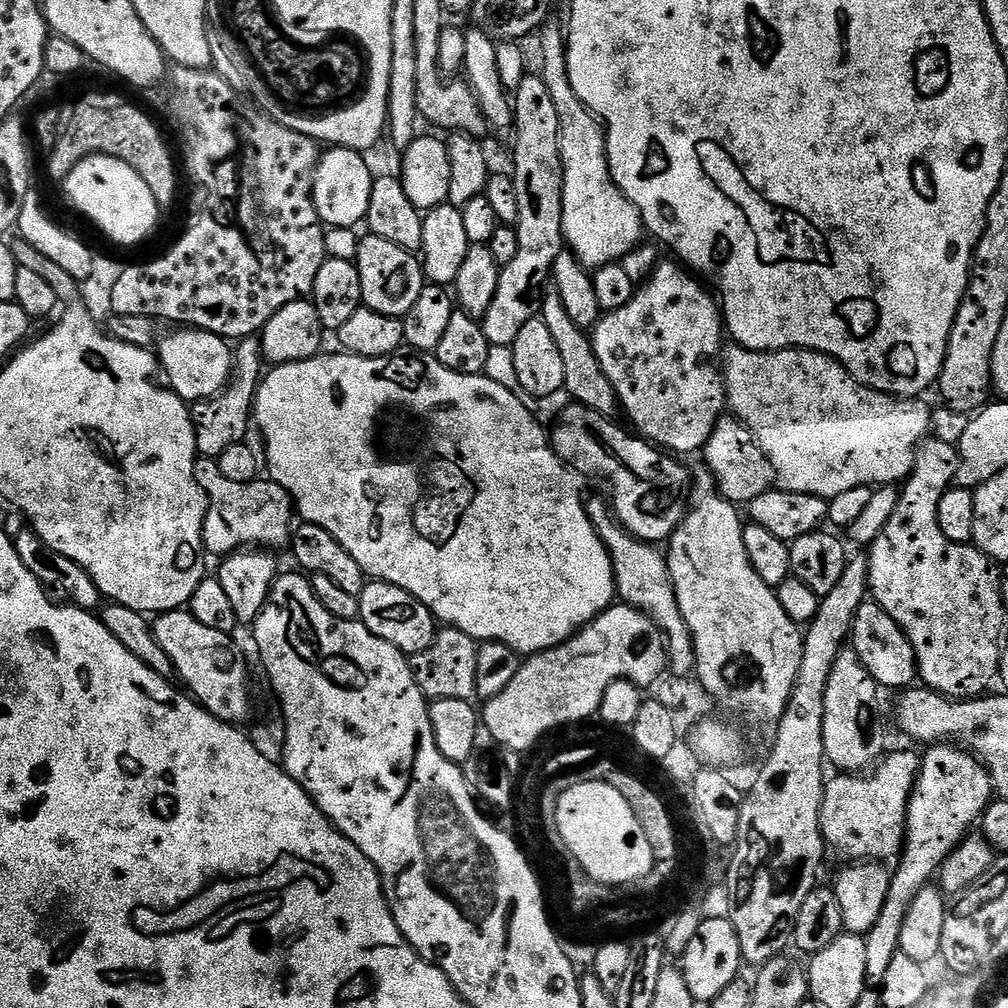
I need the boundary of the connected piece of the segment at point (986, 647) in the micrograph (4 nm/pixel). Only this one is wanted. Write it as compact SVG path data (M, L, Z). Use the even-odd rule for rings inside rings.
M932 439L921 440L920 447L916 449L916 461L912 467L912 472L909 473L908 479L903 481L900 488L898 506L894 506L894 514L890 514L890 522L886 522L882 534L878 534L878 538L867 549L868 590L871 599L880 604L882 610L886 610L886 614L890 614L890 618L894 618L894 622L904 631L910 646L914 648L916 671L923 687L930 688L934 692L939 692L941 696L949 698L976 698L987 693L991 689L988 687L991 686L992 679L995 681L1000 674L1000 654L1002 651L1000 639L1004 636L1004 592L1000 589L1000 572L996 569L999 568L997 561L983 556L971 543L950 542L950 538L946 538L942 534L942 528L938 526L938 502L942 502L942 494L953 487L955 480L952 479L957 479L958 452L953 445L951 448L946 441Z

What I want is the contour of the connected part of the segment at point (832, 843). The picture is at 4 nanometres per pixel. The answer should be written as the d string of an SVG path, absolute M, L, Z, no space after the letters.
M889 751L867 774L836 774L825 783L820 806L820 833L824 836L824 843L840 856L845 856L848 862L888 862L888 859L899 857L904 846L904 817L908 811L908 799L912 797L912 786L916 783L916 773L920 770L921 757L912 752Z

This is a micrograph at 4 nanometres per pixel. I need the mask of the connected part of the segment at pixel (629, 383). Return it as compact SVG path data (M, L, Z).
M664 262L657 263L652 275L637 287L636 294L630 298L630 302L626 302L626 306L622 306L622 310L603 313L596 327L591 329L590 335L592 337L592 345L594 346L594 354L598 358L602 370L606 374L606 378L610 378L610 386L614 386L619 407L622 409L622 412L628 415L629 422L633 424L631 427L635 429L643 439L651 442L653 445L659 446L661 449L667 450L669 453L699 453L701 449L703 449L704 443L710 438L714 426L726 412L724 378L721 369L718 367L718 357L722 352L722 347L720 348L720 332L722 336L722 308L718 303L717 297L713 295L691 271L685 270L679 263L671 263L672 264L664 264Z

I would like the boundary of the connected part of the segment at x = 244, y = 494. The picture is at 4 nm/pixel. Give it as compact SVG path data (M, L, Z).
M257 478L248 484L220 482L217 485L216 489L211 489L208 516L204 520L204 548L209 553L212 551L216 558L223 558L249 546L272 546L268 544L280 544L283 540L285 543L289 539L290 529L293 527L294 505L285 488L278 486L270 478Z

